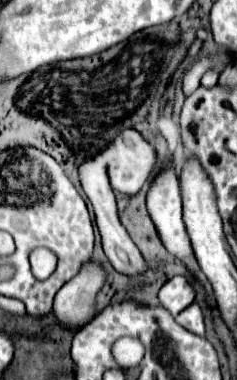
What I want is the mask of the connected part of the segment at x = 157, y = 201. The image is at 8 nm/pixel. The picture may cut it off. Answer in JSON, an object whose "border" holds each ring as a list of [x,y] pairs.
{"border":[[[174,167],[164,169],[164,171],[156,177],[156,181],[152,183],[152,187],[150,187],[150,191],[148,191],[148,203],[146,203],[146,205],[148,205],[148,213],[150,213],[150,217],[152,217],[154,225],[156,225],[156,229],[158,229],[158,235],[160,235],[164,247],[166,247],[172,255],[176,255],[180,261],[184,261],[184,265],[190,269],[190,273],[194,275],[194,279],[196,279],[198,283],[206,285],[206,279],[204,279],[204,275],[202,275],[202,271],[200,271],[200,267],[198,267],[198,263],[196,263],[196,259],[194,259],[194,255],[192,255],[190,239],[188,239],[186,229],[184,229],[180,185],[178,185],[178,177],[176,177],[176,173],[174,173]]]}

